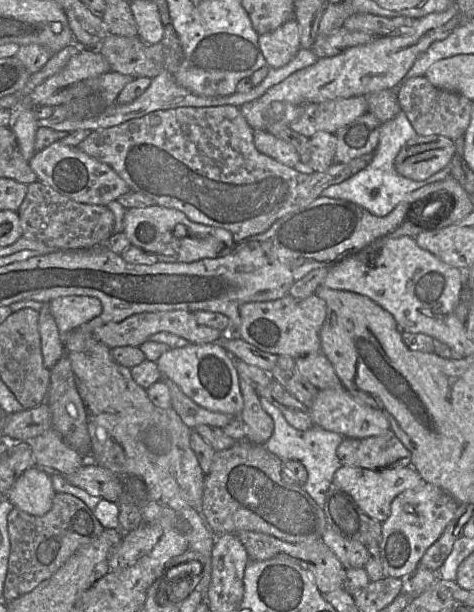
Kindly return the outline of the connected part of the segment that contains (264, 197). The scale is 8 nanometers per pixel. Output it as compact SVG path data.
M178 107L153 111L113 127L95 130L77 147L110 166L125 181L130 191L146 195L156 205L177 209L193 222L226 229L232 234L235 243L263 233L278 219L305 208L321 196L324 189L352 177L373 159L373 153L368 153L349 162L334 162L322 172L304 174L260 153L253 138L254 130L247 123L240 107Z

